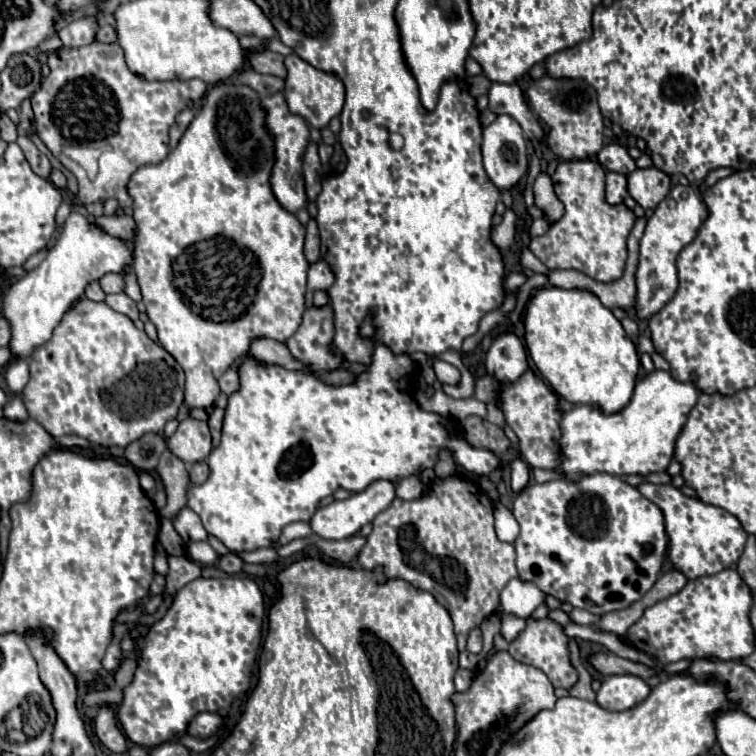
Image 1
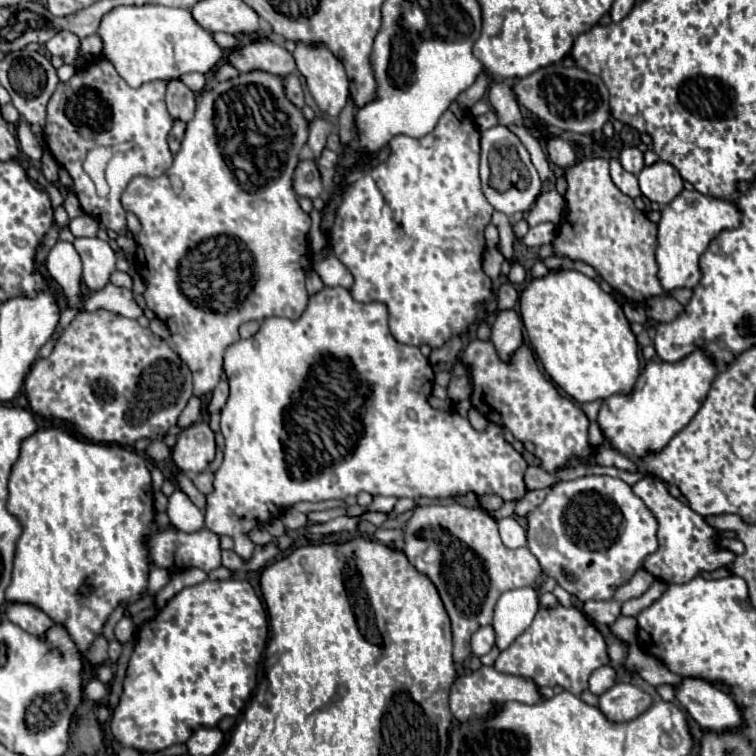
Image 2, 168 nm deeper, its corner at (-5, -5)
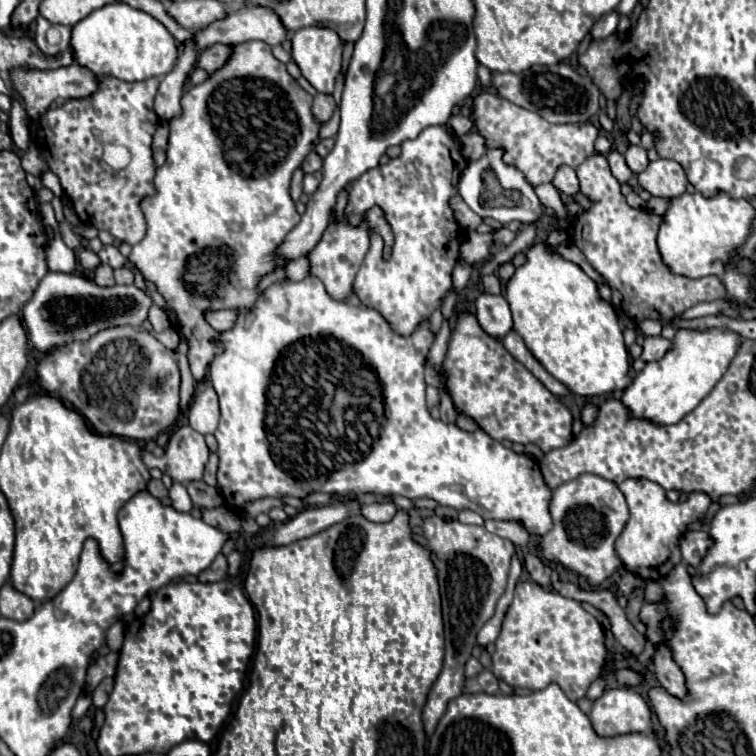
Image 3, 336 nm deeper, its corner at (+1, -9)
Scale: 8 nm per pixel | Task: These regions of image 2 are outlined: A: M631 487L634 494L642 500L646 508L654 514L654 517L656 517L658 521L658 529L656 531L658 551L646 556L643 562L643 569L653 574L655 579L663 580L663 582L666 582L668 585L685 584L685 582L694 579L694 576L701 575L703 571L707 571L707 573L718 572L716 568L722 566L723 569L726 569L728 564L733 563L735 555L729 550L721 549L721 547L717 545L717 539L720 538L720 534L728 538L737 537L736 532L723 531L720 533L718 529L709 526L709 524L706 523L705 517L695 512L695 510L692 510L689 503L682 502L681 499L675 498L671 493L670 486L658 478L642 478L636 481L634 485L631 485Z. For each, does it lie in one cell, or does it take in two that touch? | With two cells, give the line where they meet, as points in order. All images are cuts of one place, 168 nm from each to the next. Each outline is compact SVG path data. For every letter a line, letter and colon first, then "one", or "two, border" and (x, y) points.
A: one

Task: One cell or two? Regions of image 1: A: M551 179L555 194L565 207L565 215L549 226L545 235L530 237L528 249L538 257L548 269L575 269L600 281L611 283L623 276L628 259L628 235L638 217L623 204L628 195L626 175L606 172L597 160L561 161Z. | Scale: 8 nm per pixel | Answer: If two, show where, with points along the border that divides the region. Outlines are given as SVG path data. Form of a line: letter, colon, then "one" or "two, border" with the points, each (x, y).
A: two, border (606, 172), (604, 199), (611, 205), (622, 204)

